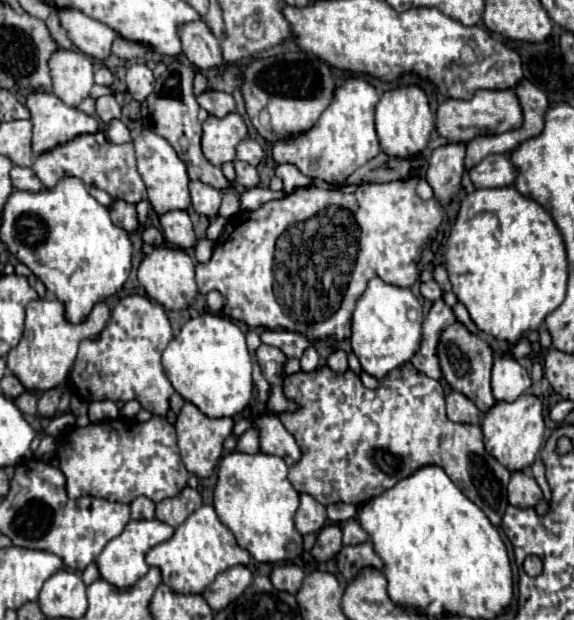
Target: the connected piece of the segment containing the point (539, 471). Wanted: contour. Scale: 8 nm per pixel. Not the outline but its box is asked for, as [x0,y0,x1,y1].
[531,459,551,499]

